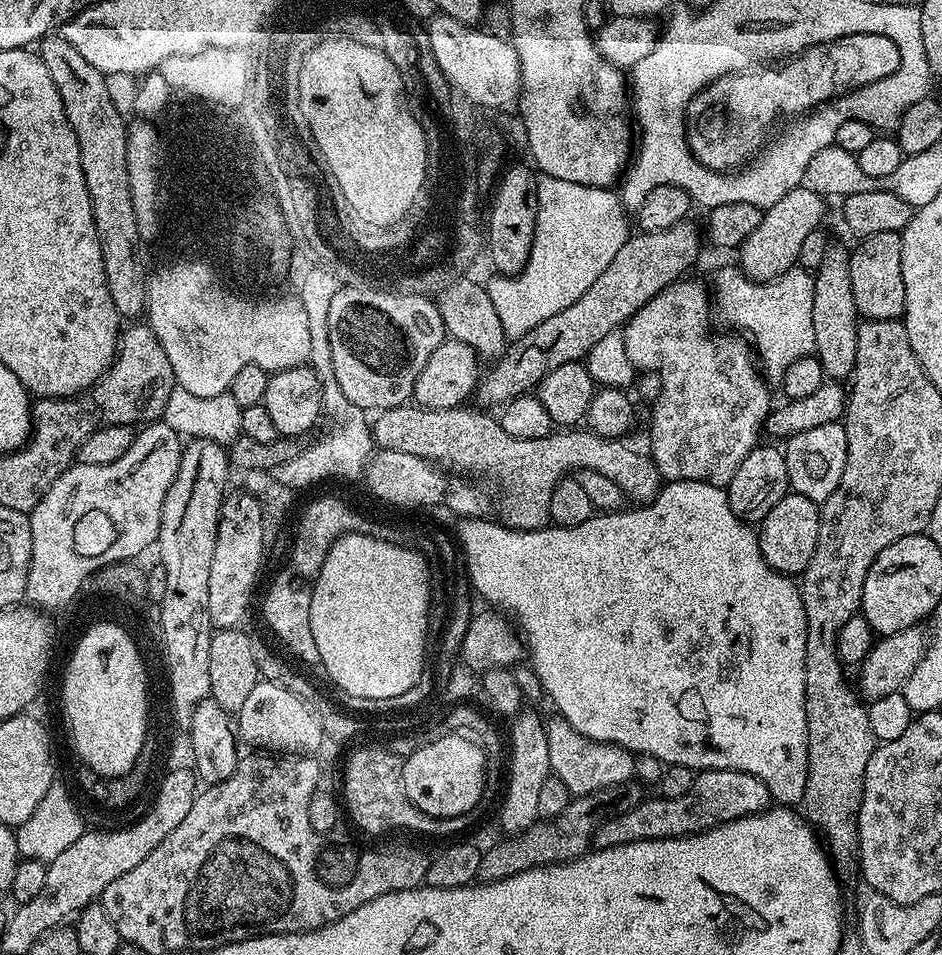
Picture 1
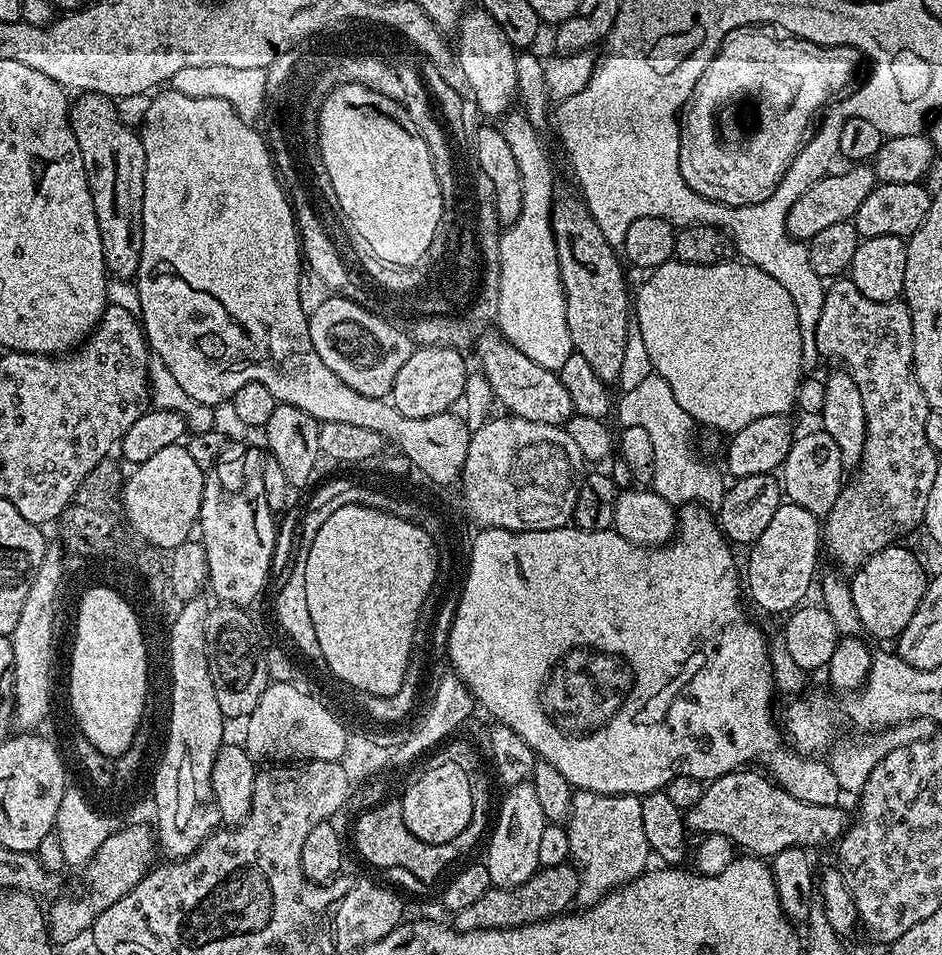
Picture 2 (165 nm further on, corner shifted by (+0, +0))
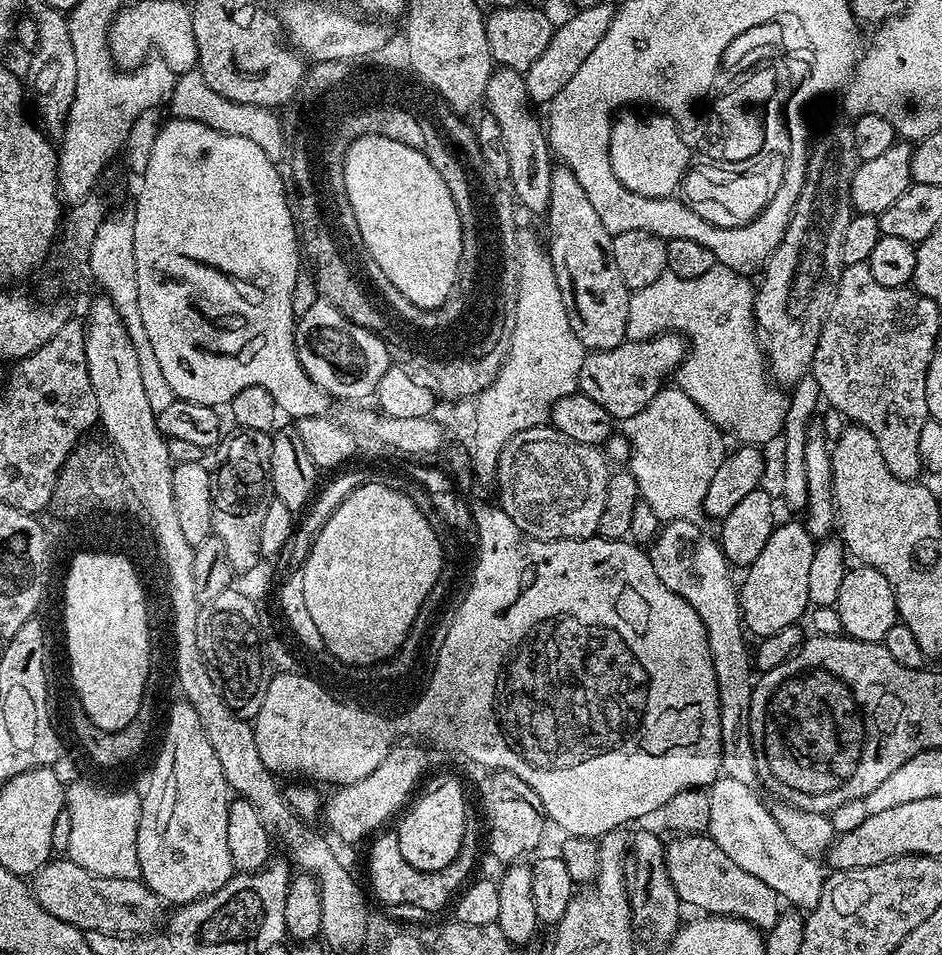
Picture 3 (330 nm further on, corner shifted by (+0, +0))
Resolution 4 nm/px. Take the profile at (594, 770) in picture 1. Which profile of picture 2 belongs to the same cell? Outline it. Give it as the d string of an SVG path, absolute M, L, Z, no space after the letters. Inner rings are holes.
M573 791L572 821L566 827L570 838L570 860L580 874L575 903L591 906L607 892L629 884L649 867L650 849L642 828L641 797L611 796L601 792Z

